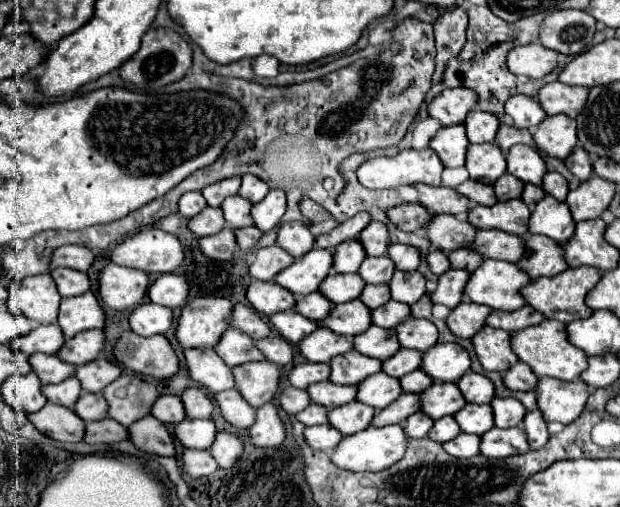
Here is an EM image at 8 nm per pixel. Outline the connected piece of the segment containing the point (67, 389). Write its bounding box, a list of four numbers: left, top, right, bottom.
[43,377,81,409]

